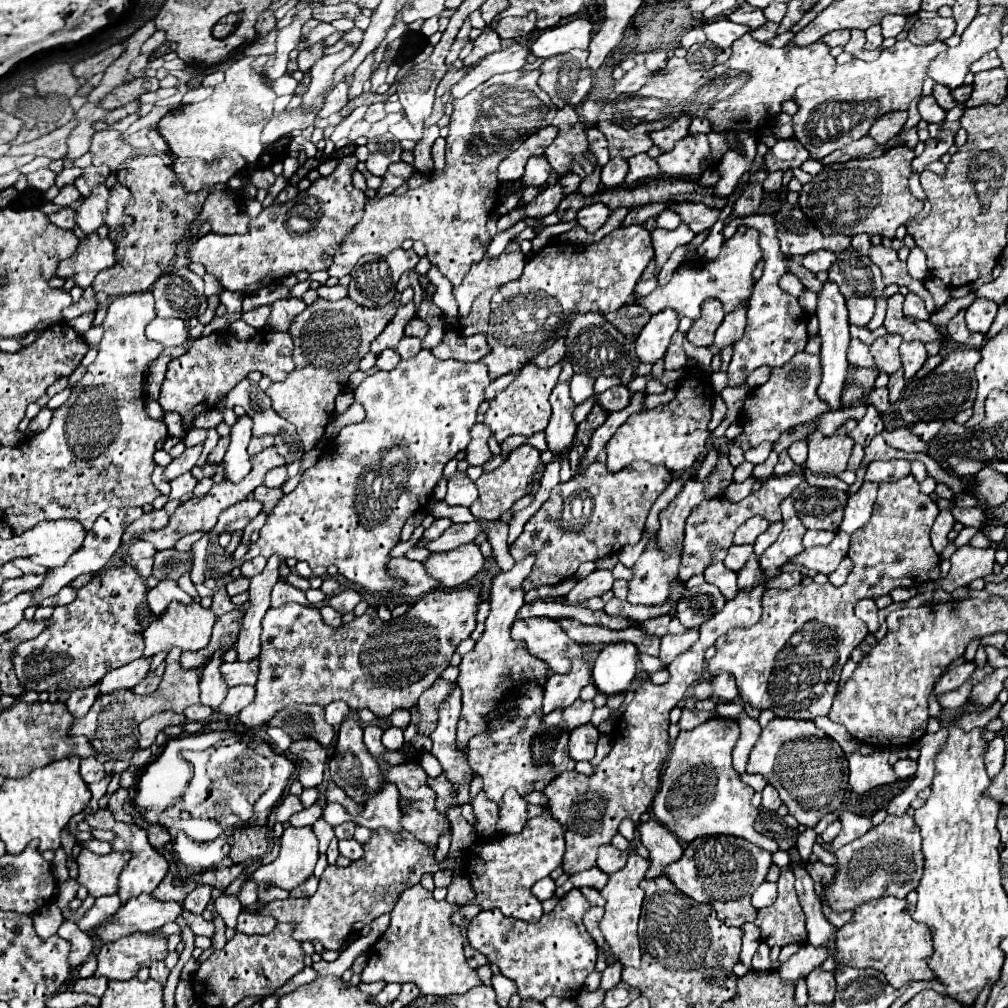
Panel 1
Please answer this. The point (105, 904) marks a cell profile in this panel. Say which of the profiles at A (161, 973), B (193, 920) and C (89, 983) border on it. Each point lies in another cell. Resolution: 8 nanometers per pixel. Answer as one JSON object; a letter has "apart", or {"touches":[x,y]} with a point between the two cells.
{"A":"apart","B":"apart","C":"apart"}

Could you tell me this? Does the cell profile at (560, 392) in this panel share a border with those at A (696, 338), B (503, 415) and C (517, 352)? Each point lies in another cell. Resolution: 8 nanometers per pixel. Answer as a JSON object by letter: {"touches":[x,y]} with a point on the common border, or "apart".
{"A":"apart","B":{"touches":[550,405]},"C":"apart"}

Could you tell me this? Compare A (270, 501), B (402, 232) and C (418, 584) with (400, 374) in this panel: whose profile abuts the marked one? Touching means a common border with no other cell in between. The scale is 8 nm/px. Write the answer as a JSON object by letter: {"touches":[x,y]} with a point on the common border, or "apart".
{"A":{"touches":[276,504]},"B":"apart","C":{"touches":[398,577]}}

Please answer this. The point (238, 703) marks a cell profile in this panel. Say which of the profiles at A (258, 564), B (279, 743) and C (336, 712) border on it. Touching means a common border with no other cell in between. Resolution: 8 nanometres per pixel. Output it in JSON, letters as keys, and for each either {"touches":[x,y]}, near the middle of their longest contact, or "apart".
{"A":"apart","B":"apart","C":"apart"}

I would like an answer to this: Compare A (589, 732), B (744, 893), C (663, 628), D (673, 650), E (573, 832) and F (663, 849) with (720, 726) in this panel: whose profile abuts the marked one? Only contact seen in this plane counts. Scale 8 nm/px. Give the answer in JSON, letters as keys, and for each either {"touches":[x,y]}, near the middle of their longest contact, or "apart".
{"A":"apart","B":{"touches":[732,836]},"C":"apart","D":"apart","E":{"touches":[660,776]},"F":{"touches":[669,830]}}

